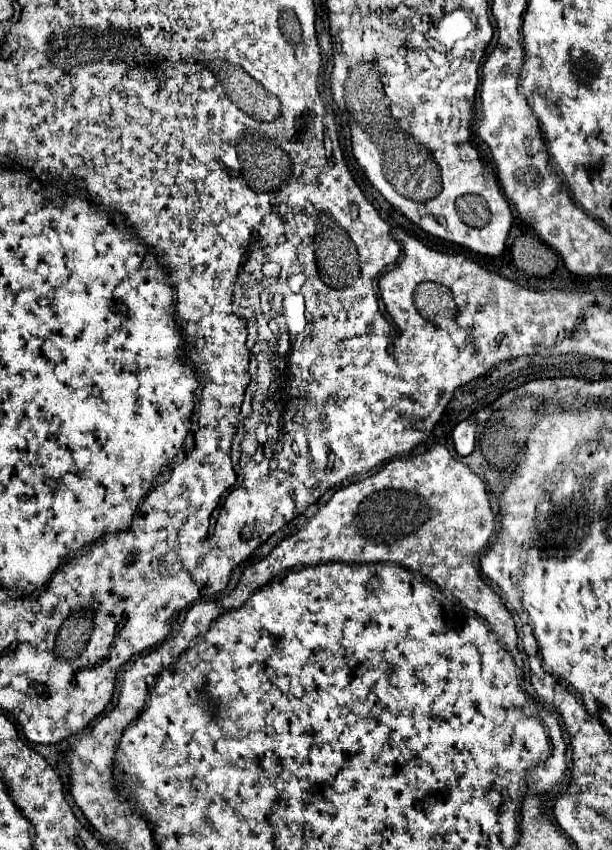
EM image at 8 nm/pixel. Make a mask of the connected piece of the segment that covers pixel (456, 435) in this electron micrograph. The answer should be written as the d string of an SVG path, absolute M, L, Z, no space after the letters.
M460 422L460 424L454 428L452 438L454 438L456 452L458 452L460 456L468 456L468 454L472 454L474 444L476 444L476 426L474 426L472 422Z

